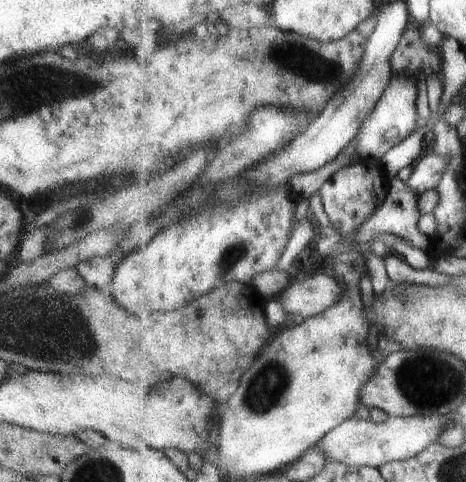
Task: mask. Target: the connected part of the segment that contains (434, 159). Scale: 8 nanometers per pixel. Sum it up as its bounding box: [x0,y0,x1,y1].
[407,150,448,196]

